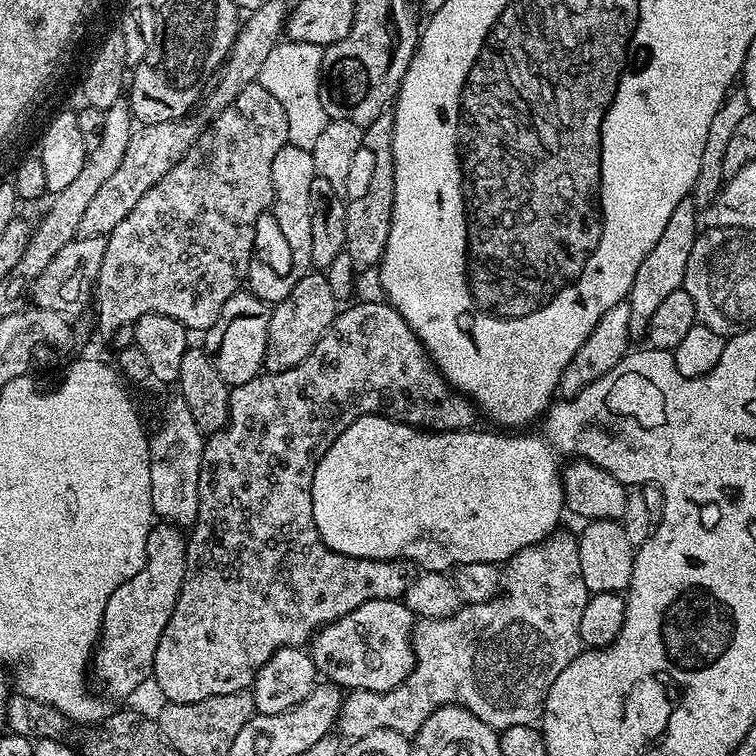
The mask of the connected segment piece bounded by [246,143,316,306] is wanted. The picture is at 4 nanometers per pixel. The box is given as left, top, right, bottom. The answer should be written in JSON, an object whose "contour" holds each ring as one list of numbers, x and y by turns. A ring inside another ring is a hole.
{"contour":[[284,144,278,154,274,154,274,166,270,169,272,181,274,182,274,194,272,195,272,206,270,216,276,219,276,228,292,255,292,269,288,276,279,276,268,264,253,263,248,269,246,281,247,291,253,292,260,300,266,301,270,306,275,306,290,294,290,290,301,280,312,268,310,258,310,182,314,182,316,171,314,170,314,158,311,151,302,146]]}

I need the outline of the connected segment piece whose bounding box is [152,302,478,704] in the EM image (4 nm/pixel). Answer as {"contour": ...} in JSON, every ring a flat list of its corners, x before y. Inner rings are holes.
{"contour":[[356,302,345,310,337,311,336,320,324,331,324,336,314,346,314,350,298,366,281,372,268,372,254,377,250,382,235,385,228,393,228,423,211,433,204,441,202,466,198,478,198,518,190,529,186,543,186,570,184,581,178,594,178,602,174,606,174,614,170,614,170,622,166,622,166,630,162,630,162,638,158,642,158,650,154,654,152,676,154,684,160,687,165,701,202,702,202,698,214,698,218,694,234,694,251,689,256,681,260,667,280,648,298,648,307,645,312,637,324,627,334,622,342,614,350,614,350,610,358,610,371,600,398,600,404,591,413,584,418,575,416,563,412,560,367,560,354,558,341,552,330,550,326,542,318,534,314,526,314,506,312,505,312,483,314,470,318,462,334,446,334,442,360,416,390,416,401,420,403,424,411,424,429,432,459,432,473,427,478,417,478,409,463,392,457,392,444,379,436,365,429,362,428,351,424,344,410,330,410,326,398,314,398,310,387,302]]}

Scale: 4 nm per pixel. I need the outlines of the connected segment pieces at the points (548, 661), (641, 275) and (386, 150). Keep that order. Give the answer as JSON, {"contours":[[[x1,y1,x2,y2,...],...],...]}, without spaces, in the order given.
{"contours":[[[557,530,548,539,539,540,536,544,518,550,518,554,514,554,507,560,502,568,502,591,499,596,495,596,490,602,464,604,454,614,450,614,446,618,417,619,412,630,412,649,416,655,416,665,412,667,412,673,397,688,389,692,349,691,345,695,344,705,340,708,338,719,339,735,349,741,354,741,374,730,394,730,398,734,412,738,415,737,416,731,422,726,422,722,426,722,426,718,430,718,430,714,434,710,438,710,443,704,459,704,461,708,470,710,478,718,482,718,482,722,486,722,491,728,497,730,503,730,510,726,522,726,523,724,535,725,537,723,536,719,540,716,540,711,545,711,544,699,550,690,550,686,554,686,554,678,558,678,558,674,562,674,562,670,566,670,566,666,570,666,570,662,574,662,574,658,582,650,580,638,582,610,586,610,586,602,590,593,586,582,582,582,582,562,578,558,579,549,580,541,575,535,571,536,568,532]],[[689,198,674,206,674,214,670,214,670,222,666,222,666,230,658,237,658,242,642,258,642,266,638,266,638,274,634,274,632,289,628,291,626,303,630,306,630,330,633,337,643,337,648,330,648,320,654,318,654,310,662,302,662,298,684,286,686,262,690,262,690,250,694,250,694,242,698,235,696,228,696,211,698,205,695,199]],[[391,111,378,114,374,122,364,129,364,148,372,152,372,173,368,176,368,185,361,196,347,201,346,242,344,250,347,259,356,267,357,273,368,268,376,268,380,257,386,250,386,238,390,234,390,222,394,210,394,158,392,157,392,139,394,138,394,115]]]}

